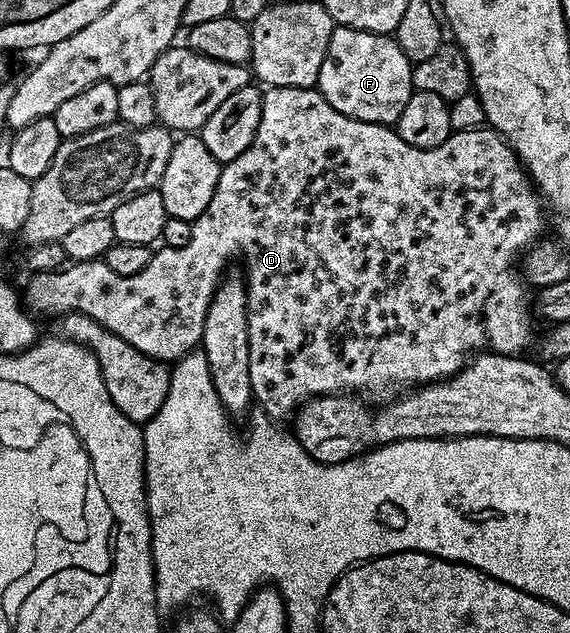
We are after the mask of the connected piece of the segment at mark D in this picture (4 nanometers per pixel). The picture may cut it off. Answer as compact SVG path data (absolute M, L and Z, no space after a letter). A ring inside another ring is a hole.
M267 87L266 90L263 91L263 100L261 101L261 125L257 125L257 133L253 137L249 149L245 149L245 153L241 153L241 157L237 157L233 161L222 164L219 172L219 180L217 181L217 189L213 193L213 201L209 201L205 213L201 213L192 222L189 245L185 245L184 247L160 246L158 250L152 254L149 265L145 265L145 269L141 269L141 273L133 273L133 277L121 277L121 273L113 273L113 269L109 269L109 265L103 259L90 259L90 261L81 261L80 263L68 262L66 266L58 271L37 271L30 276L31 280L28 281L27 288L22 288L21 299L32 316L40 317L39 315L56 315L56 317L62 317L72 313L76 315L87 315L93 321L97 321L97 325L109 329L109 333L121 337L121 341L133 345L133 349L145 353L150 359L156 361L178 361L182 359L187 352L196 350L196 348L200 346L203 337L203 326L205 325L205 313L209 309L209 301L213 297L215 288L219 286L221 276L228 270L229 264L227 264L227 262L230 261L231 255L243 255L244 261L247 262L247 267L245 266L245 278L247 280L247 320L249 321L249 377L251 378L251 394L254 402L257 404L258 410L262 412L262 414L266 415L267 418L272 421L283 421L279 419L285 418L287 414L288 418L292 412L302 407L307 400L314 399L317 395L358 393L360 396L366 397L368 400L383 398L383 400L386 400L388 397L394 396L396 393L406 392L408 389L414 388L416 385L438 383L440 379L450 379L452 375L463 370L469 357L474 356L476 353L522 356L524 352L526 352L523 350L525 350L530 343L532 346L533 343L533 335L531 339L531 315L533 319L533 311L529 306L529 295L527 299L528 288L525 286L525 280L517 264L520 262L523 252L544 234L543 223L545 227L545 207L539 198L539 193L535 184L531 182L527 172L524 171L523 165L520 163L515 150L513 150L511 146L509 146L508 143L496 133L496 131L492 131L491 128L486 125L482 127L472 127L470 129L452 130L451 136L449 136L444 143L437 145L433 149L425 149L422 151L421 149L417 149L413 145L409 145L405 142L405 140L399 135L398 130L392 129L390 126L382 123L357 121L353 117L337 113L337 109L333 109L333 105L329 105L329 101L325 101L325 97L318 91L318 89L308 89L305 87Z

